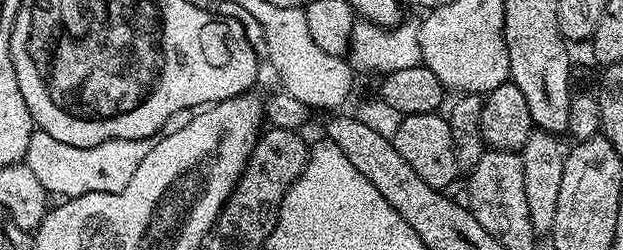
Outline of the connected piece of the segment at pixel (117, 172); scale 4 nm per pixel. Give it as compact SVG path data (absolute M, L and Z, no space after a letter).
M38 128L32 129L29 136L29 148L25 165L41 180L48 195L63 194L64 199L85 196L89 192L121 192L133 172L137 172L141 160L145 160L151 147L152 139L141 140L105 140L93 148L73 148L73 144L61 144L53 140L49 132Z

